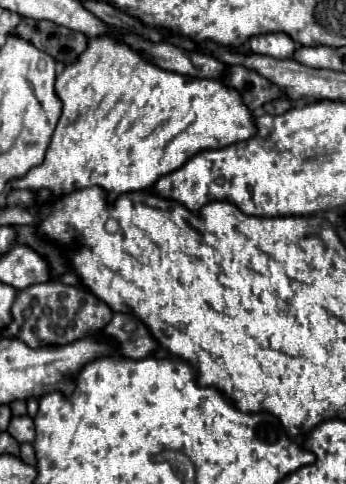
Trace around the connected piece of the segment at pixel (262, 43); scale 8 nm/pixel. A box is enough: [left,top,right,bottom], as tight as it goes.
[249,32,295,58]

